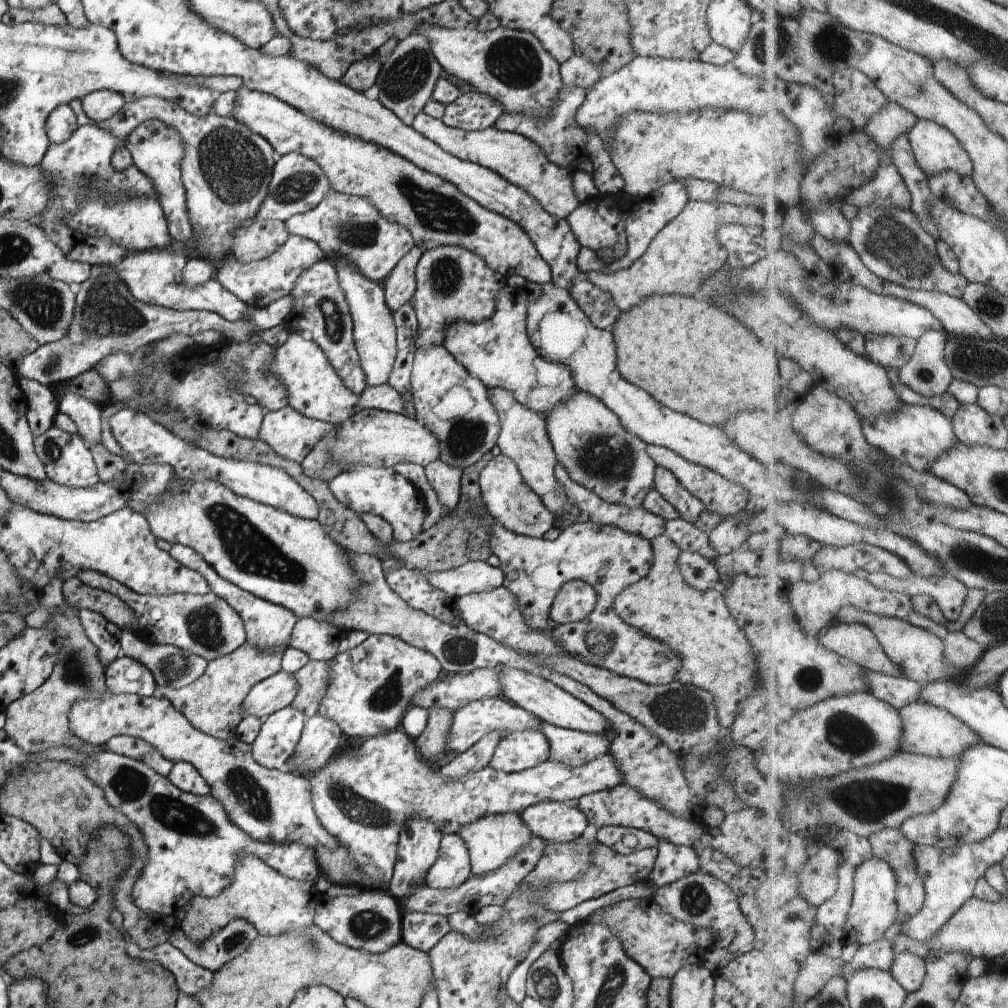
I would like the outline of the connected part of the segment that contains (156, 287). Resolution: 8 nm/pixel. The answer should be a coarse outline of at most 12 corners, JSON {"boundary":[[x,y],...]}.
{"boundary":[[183,252],[127,254],[112,266],[131,296],[176,311],[249,319],[256,331],[281,325],[285,295],[243,304],[214,278],[184,285]]}

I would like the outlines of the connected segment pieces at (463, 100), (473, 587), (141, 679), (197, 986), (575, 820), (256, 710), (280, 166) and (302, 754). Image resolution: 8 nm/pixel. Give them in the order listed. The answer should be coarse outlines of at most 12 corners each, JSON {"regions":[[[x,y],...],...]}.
{"regions":[[[476,91],[445,105],[440,118],[464,131],[493,126],[502,108]],[[469,561],[446,571],[419,571],[458,599],[502,586],[500,567]],[[115,657],[104,668],[107,692],[150,697],[157,688],[147,667]],[[168,941],[130,957],[155,961],[175,977],[179,992],[195,997],[212,972],[193,964]],[[543,801],[520,813],[531,836],[566,843],[581,836],[585,815]],[[279,670],[249,689],[242,718],[289,706],[295,679]],[[314,160],[274,162],[268,192],[249,223],[315,208],[331,191]],[[315,713],[288,758],[292,773],[314,773],[339,746],[340,728]]]}

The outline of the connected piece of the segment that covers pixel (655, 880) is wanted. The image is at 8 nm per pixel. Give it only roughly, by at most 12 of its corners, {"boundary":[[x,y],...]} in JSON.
{"boundary":[[659,840],[654,888],[699,871],[693,848]]}

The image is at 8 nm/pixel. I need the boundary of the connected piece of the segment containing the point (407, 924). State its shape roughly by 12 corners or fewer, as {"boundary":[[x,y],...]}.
{"boundary":[[400,917],[400,940],[426,953],[450,931],[448,917]]}

